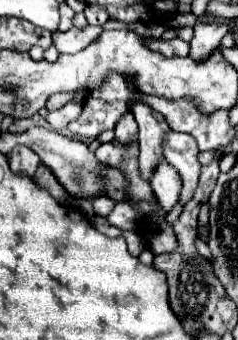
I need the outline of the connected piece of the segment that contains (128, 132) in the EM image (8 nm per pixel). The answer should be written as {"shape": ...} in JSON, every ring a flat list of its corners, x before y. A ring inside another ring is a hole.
{"shape":[[125,114,119,124,115,126,115,142,131,142,131,138,137,138,137,122,133,118,133,114]]}

